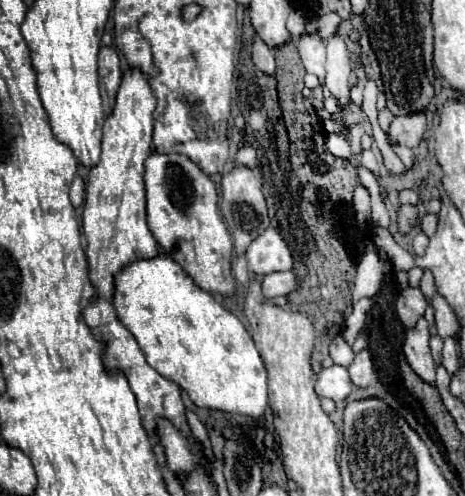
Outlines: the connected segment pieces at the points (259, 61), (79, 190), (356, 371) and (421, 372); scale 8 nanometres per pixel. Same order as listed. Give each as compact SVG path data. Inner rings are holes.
M255 34L253 36L253 48L251 48L251 56L255 66L265 72L265 74L273 74L275 72L275 58L273 58L273 50L269 46L265 46L265 42L261 42L261 38Z
M75 176L73 184L71 184L71 192L69 192L73 206L79 206L83 202L83 194L85 194L85 182L81 176Z
M367 348L355 354L353 364L349 366L349 374L351 374L351 382L359 388L365 388L365 386L369 386L371 382L377 380L377 372L373 368L371 352Z
M425 318L417 322L415 328L407 330L407 338L403 344L403 354L413 372L425 380L427 384L435 384L435 362L429 350L429 324Z

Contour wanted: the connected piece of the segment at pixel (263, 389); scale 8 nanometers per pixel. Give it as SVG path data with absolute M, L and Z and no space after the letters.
M169 256L137 260L115 276L119 320L135 336L147 364L179 384L201 408L261 418L269 406L265 364L241 324L209 292L201 290Z

